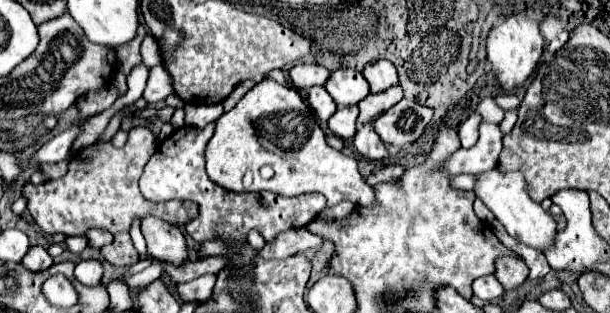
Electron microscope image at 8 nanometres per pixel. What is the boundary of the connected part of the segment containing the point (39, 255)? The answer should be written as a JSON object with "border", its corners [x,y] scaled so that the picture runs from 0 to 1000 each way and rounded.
{"border":[[[49,789],[49,802],[39,815],[39,827],[36,827],[36,847],[43,853],[43,859],[49,859],[49,866],[72,866],[72,859],[79,859],[82,847],[85,847],[89,834],[85,834],[85,821],[79,815],[79,802],[72,796],[72,789]]]}

